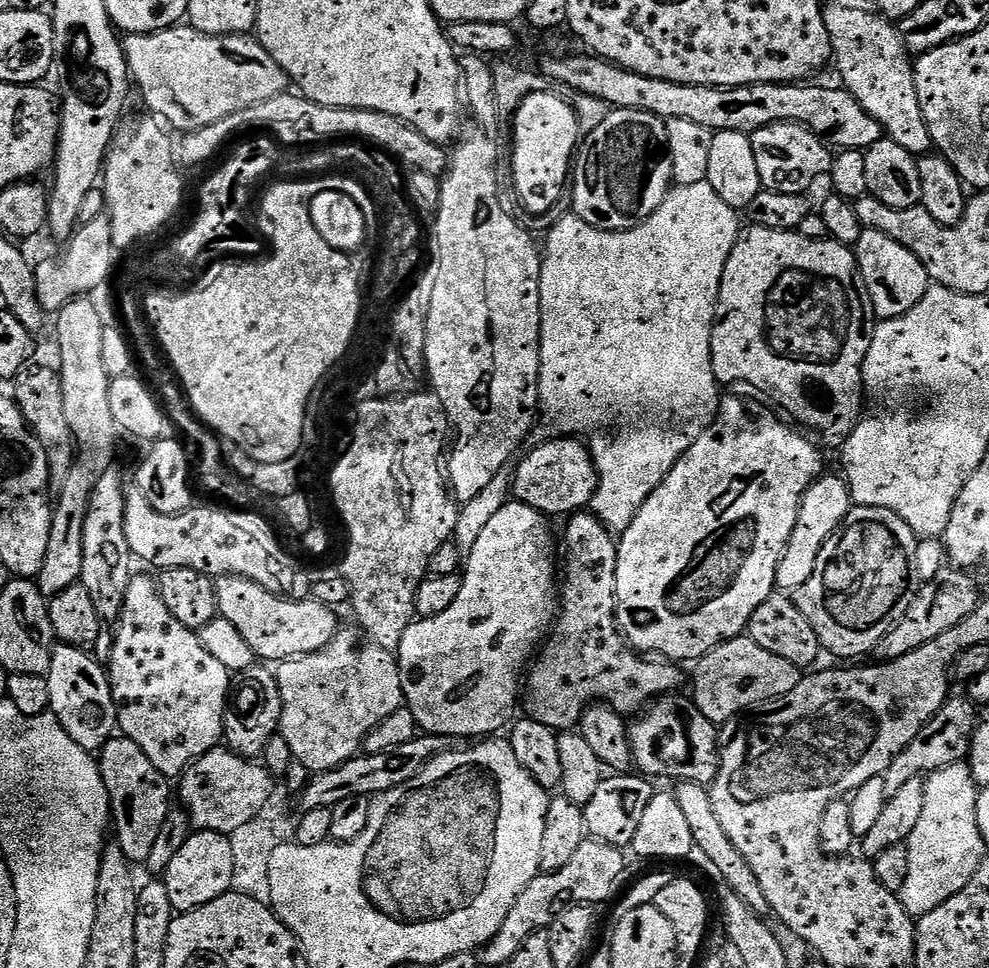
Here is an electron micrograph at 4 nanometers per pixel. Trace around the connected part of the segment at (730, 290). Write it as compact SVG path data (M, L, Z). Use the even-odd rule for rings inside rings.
M757 224L741 227L740 239L736 241L734 250L726 262L726 270L722 274L722 282L720 283L720 293L716 303L716 323L712 326L712 369L721 385L736 384L741 380L742 383L749 384L750 387L757 388L760 392L765 392L774 403L781 404L793 416L791 419L797 425L805 424L805 426L800 426L805 429L813 428L814 431L821 432L824 436L847 438L856 429L866 408L862 385L866 354L870 350L870 342L872 341L868 316L870 317L868 291L856 267L855 251L849 245L840 244L831 238L811 240L798 230L783 232L782 230L770 230L766 226L758 226Z

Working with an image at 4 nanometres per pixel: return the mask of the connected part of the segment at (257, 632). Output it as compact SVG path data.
M217 576L215 582L219 615L231 622L246 642L250 642L250 650L254 650L261 661L279 662L317 652L332 643L337 634L337 613L322 601L313 598L286 600L270 594L270 590L258 586L258 582L241 576Z

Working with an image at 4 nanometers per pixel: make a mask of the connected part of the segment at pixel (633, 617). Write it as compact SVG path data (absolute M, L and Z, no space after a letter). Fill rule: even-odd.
M728 396L724 400L723 397L719 401L715 420L701 434L698 442L694 442L694 446L690 446L690 450L682 454L680 461L652 491L650 498L646 498L630 526L619 537L616 545L616 627L637 653L659 654L669 662L699 661L725 640L734 640L741 635L747 629L748 620L754 610L758 610L758 606L762 606L762 602L766 602L766 598L770 598L777 591L778 562L790 542L790 534L794 534L800 503L808 493L809 486L820 479L825 471L819 450L803 436L803 431L797 430L791 423L788 424L783 424L774 413L767 412L762 405L755 404L752 400L743 400L740 396Z

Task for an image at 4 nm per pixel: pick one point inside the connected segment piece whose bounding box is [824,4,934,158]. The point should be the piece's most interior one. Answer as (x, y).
(876, 68)

